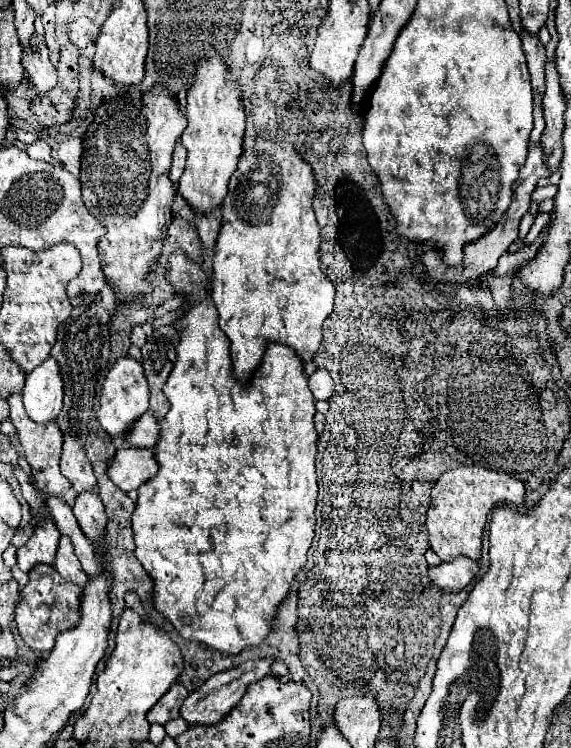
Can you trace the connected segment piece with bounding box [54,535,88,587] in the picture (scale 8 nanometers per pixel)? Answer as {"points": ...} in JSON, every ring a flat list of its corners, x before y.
{"points":[[66,535,60,537,60,547,58,547,58,553,56,553,54,567,58,569,58,573,66,581,72,581,72,583,76,583,80,587,84,587,86,581,88,581,78,557,74,555,74,545,72,545,72,541]]}

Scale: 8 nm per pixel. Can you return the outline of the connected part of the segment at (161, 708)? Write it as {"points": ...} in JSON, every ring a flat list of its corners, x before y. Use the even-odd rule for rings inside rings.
{"points":[[174,683,168,689,168,693,164,697,160,697,158,703,148,711,148,721,166,725,166,721,180,717,180,705,186,699,186,695,188,695,186,687,180,683]]}

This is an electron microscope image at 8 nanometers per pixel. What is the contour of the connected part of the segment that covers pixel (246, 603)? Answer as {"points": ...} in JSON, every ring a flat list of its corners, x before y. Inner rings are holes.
{"points":[[182,249,174,251,168,259,168,273,166,281,174,287,176,295,184,299,182,311,184,315,174,321,174,327,180,333,180,343,176,345,178,359,174,363,174,369,164,385,164,395,170,401,170,411,160,421,160,437,158,445,154,445,156,461,158,461,158,473,146,481,138,489,138,501,132,515,132,529,134,529,134,541,136,541,136,559,142,563,142,567,148,571,148,575,154,581,154,605,156,609,170,619,170,623,176,627,176,631,188,639,188,641,200,641,208,647,214,647,222,653,240,653,248,645,258,645,266,639,270,633,270,619,274,617,278,603,288,595,290,583,294,575,306,565,306,553,310,549,312,537,314,537,314,509,316,509,316,449,318,449,318,433,314,429,314,395,308,389,308,377,304,373,304,363,296,355,294,349,280,343,270,343,264,351,264,357,254,369,254,375,248,383,242,383,232,373,232,357,230,357,230,339,222,329,218,327,218,311,212,303,210,289,206,287,206,273,198,263,194,263]]}

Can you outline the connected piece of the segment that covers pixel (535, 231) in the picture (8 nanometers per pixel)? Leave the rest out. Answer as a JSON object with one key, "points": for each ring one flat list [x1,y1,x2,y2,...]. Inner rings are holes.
{"points":[[538,214,537,217,535,218,535,222,533,223,533,225,530,228,530,231,528,233,528,235,526,236,525,239,525,245,530,245,531,241,534,241,539,233,541,232,541,230,543,229,543,227,549,222,550,220,550,214]]}

